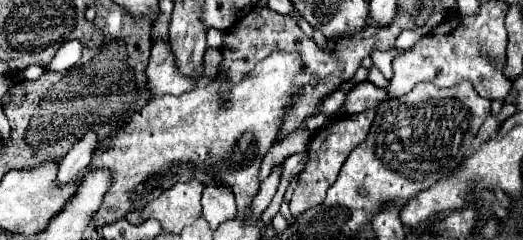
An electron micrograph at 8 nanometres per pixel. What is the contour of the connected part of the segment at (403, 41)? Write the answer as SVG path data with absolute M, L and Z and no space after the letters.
M426 24L422 30L404 30L398 38L396 38L396 42L394 42L394 46L392 46L392 50L406 50L406 48L410 48L416 40L418 40L418 36L422 34L422 32L426 32L426 28L430 28L430 24Z

